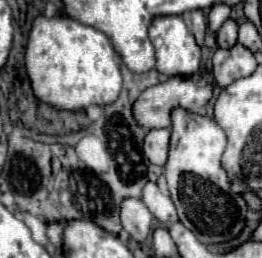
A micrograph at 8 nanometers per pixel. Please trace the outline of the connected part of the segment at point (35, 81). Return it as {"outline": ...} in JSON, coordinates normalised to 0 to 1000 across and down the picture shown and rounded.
{"outline":[[[141,66],[126,81],[95,260],[134,376],[225,430],[324,430],[340,407],[424,407],[462,353],[462,275],[431,174],[401,128],[248,66]]]}

